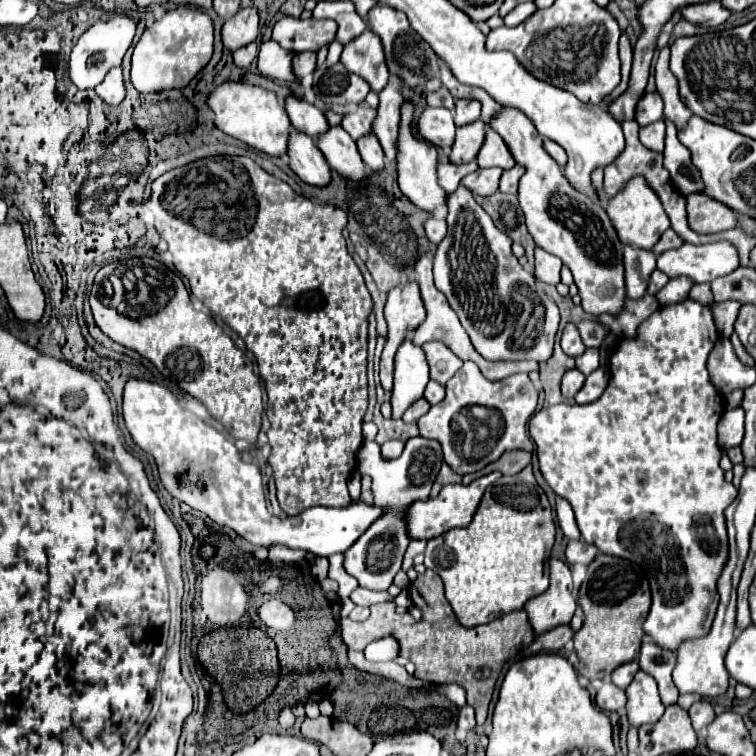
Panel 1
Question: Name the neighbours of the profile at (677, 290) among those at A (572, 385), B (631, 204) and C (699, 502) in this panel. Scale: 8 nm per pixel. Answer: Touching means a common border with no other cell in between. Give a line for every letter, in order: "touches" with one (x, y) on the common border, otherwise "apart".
A: apart
B: apart
C: touches (673, 303)

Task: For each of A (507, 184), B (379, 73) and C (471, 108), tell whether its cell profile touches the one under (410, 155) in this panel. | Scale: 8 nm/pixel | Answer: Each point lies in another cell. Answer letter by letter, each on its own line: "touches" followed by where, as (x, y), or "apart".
A: apart
B: apart
C: apart

